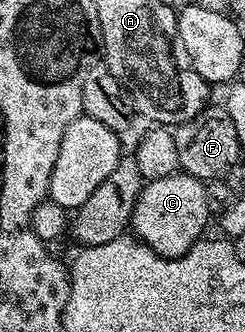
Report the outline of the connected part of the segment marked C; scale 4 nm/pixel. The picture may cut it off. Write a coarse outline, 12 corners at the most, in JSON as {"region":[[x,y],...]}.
{"region":[[185,171],[149,182],[133,236],[162,257],[203,240],[210,197]]}

